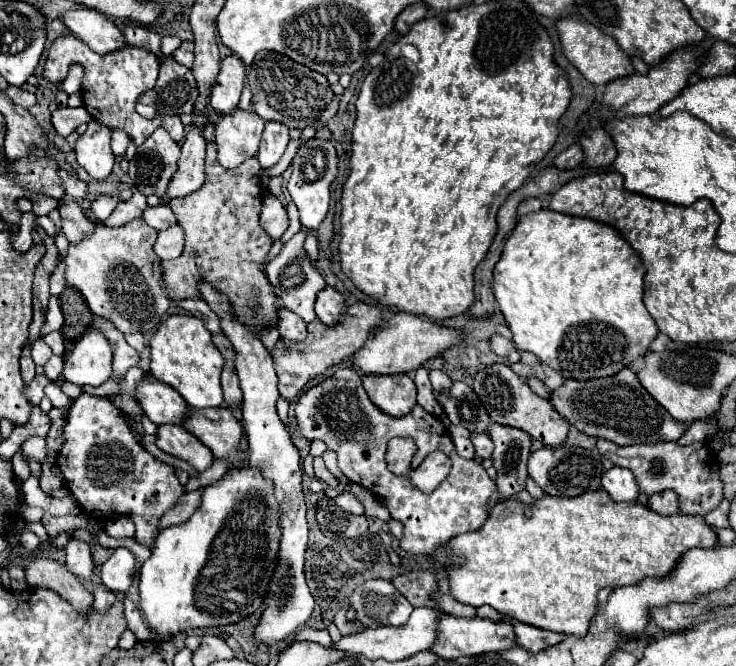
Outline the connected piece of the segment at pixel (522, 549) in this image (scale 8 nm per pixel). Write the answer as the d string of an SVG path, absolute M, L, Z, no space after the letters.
M604 490L586 492L576 498L542 496L534 504L522 504L516 498L500 500L488 514L482 528L466 534L458 534L438 548L438 554L462 556L464 564L444 566L438 560L436 566L446 572L450 580L450 596L462 604L482 606L490 604L496 612L512 616L514 620L552 630L562 634L584 636L588 624L596 612L596 594L600 588L618 588L636 584L644 576L668 574L678 556L688 548L712 548L716 546L716 534L704 524L702 516L660 516L650 508L634 502L614 502Z

